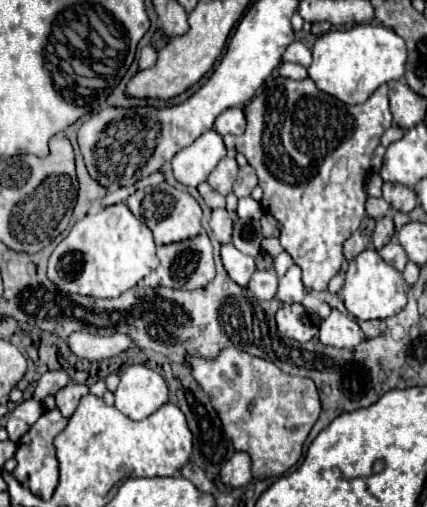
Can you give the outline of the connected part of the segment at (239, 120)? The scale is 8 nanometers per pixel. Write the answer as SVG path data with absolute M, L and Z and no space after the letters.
M229 108L215 120L213 128L221 136L227 136L227 134L243 134L245 126L247 126L247 118L243 108Z

